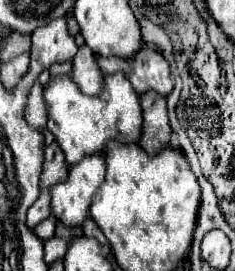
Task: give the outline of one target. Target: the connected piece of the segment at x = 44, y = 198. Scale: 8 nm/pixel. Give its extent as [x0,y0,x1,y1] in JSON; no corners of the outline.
[26,191,50,229]

